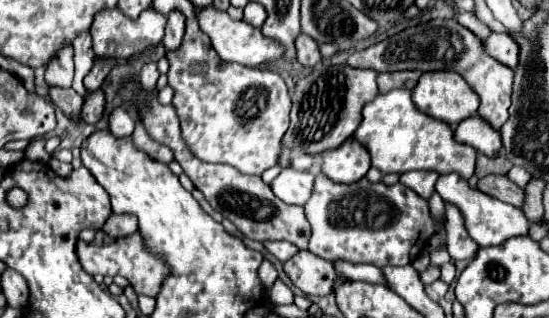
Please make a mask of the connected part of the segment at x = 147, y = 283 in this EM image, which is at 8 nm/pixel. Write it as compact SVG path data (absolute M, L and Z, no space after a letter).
M133 233L125 239L117 239L111 245L105 245L105 247L85 245L79 239L77 241L77 257L79 257L79 263L83 265L83 269L89 275L103 275L103 277L105 275L109 275L109 277L123 275L137 293L149 295L149 297L155 297L159 293L159 287L161 287L163 279L167 277L167 265L157 255L145 251L143 239L141 239L139 233Z

